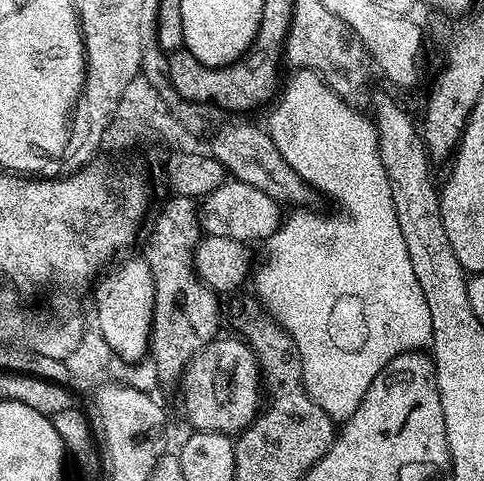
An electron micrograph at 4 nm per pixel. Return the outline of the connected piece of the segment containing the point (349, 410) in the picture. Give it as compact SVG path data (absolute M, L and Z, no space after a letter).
M297 69L294 78L283 85L280 95L269 109L267 132L270 133L274 145L283 155L284 160L292 166L296 174L304 178L306 184L317 193L322 193L335 198L339 211L334 214L320 214L318 212L304 212L308 210L294 210L287 215L282 225L264 241L266 257L262 265L257 265L252 276L254 288L258 291L257 299L263 308L267 309L274 320L292 338L292 342L298 347L298 353L302 359L302 381L307 394L320 406L335 422L345 422L352 414L356 414L356 406L368 394L368 386L374 384L374 379L382 375L384 366L392 358L396 358L402 352L417 352L431 347L434 339L432 330L432 314L428 314L428 302L424 299L424 290L420 290L420 282L416 279L416 270L412 270L412 258L408 258L408 246L404 246L404 234L400 234L400 222L396 218L396 210L391 196L391 182L388 180L383 160L379 157L378 129L375 121L364 116L361 109L347 103L327 86L318 72L306 69Z

